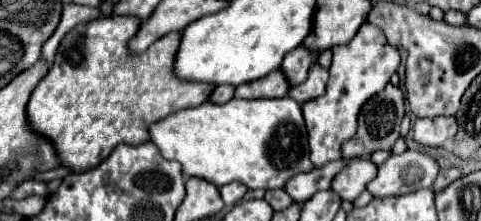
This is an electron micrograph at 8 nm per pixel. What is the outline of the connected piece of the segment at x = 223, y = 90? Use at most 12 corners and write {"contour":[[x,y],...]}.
{"contour":[[217,85],[209,101],[227,103],[233,99],[235,87]]}

